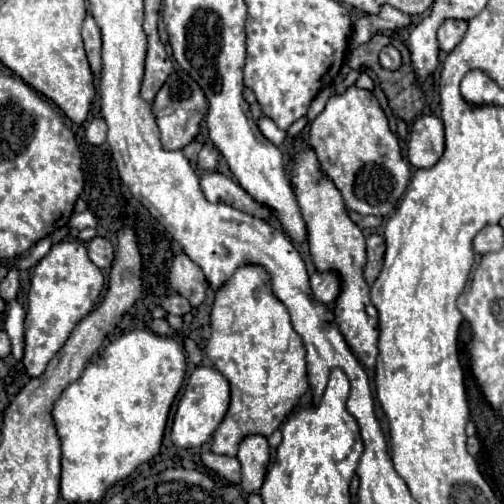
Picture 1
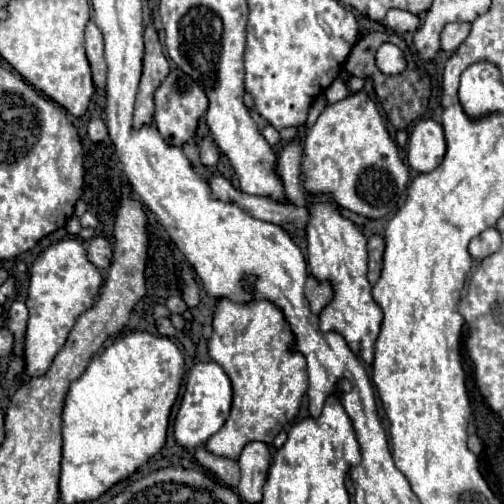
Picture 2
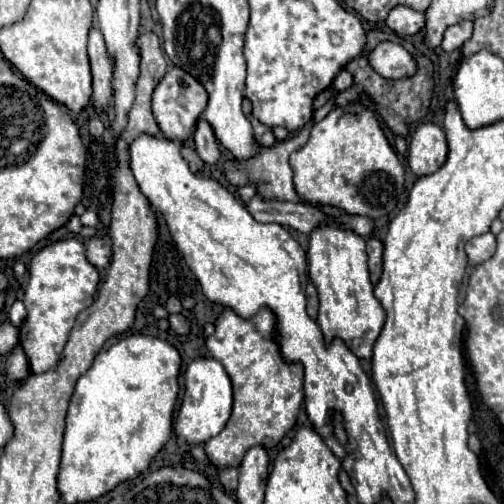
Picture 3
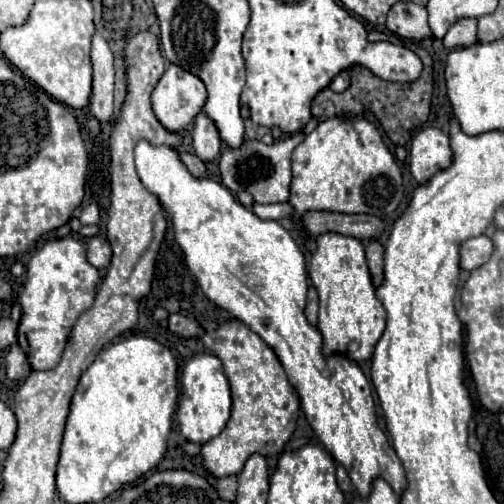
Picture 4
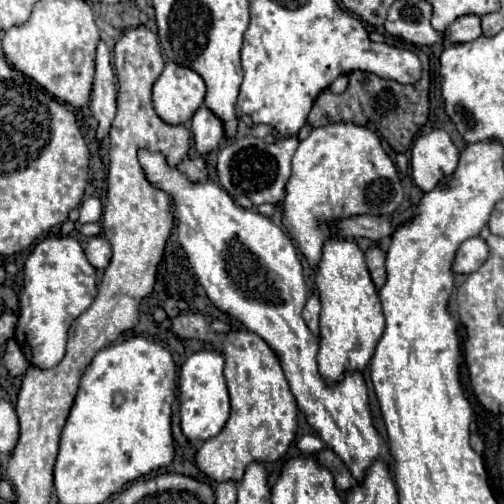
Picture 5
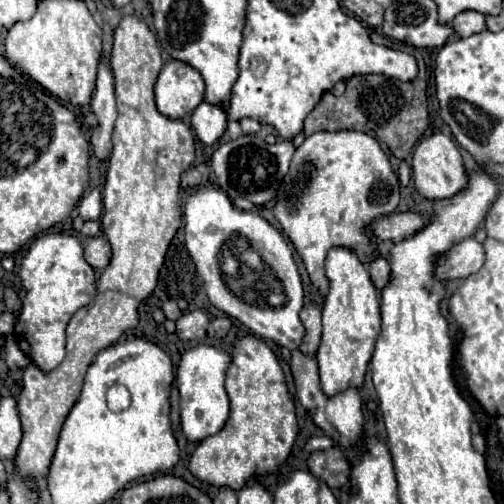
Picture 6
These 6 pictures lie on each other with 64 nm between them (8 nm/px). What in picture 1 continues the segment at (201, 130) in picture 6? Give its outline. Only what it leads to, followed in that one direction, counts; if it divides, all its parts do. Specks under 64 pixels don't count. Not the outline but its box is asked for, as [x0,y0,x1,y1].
[198,148,218,170]

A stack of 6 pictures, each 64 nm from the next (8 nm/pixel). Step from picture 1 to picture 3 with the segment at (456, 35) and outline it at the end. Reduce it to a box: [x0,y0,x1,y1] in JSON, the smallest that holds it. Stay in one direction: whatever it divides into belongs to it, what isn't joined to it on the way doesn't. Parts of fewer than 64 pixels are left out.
[442,20,472,52]

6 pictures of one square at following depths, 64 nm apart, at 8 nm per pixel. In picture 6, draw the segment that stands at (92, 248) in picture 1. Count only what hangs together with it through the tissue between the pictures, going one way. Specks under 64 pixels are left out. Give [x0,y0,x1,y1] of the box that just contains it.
[84,234,110,268]

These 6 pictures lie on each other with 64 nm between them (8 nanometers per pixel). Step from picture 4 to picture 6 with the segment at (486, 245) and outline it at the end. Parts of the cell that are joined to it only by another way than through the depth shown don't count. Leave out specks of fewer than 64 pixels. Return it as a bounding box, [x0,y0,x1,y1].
[436,238,484,280]

